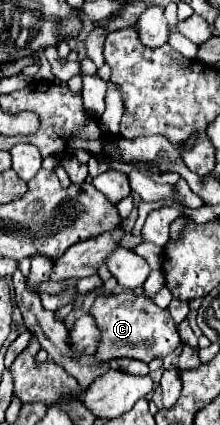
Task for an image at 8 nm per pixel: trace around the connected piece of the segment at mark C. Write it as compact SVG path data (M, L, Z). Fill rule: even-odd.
M119 291L109 295L99 295L91 305L91 317L101 331L101 341L95 351L95 359L105 363L111 359L137 359L143 363L153 361L155 357L163 359L171 351L175 351L181 343L177 327L169 317L167 309L157 307L151 299L139 297L133 291Z

